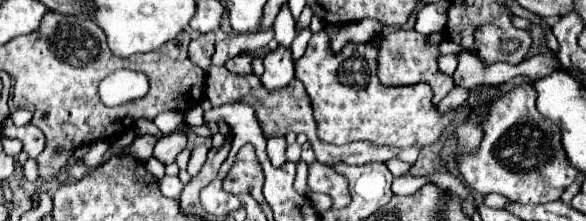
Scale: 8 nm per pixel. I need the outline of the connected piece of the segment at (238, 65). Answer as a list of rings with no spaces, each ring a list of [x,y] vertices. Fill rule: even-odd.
[[[240,53],[226,63],[226,69],[238,75],[248,75],[252,73],[252,59],[254,59],[254,53]]]

